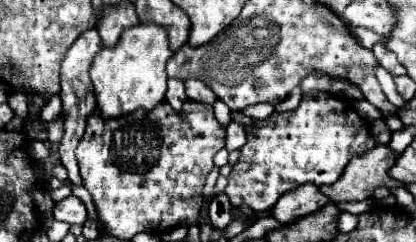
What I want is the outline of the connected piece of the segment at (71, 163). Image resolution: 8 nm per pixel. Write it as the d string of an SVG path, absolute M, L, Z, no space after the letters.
M92 28L92 30L86 30L84 34L78 36L78 40L70 46L70 50L66 52L66 58L62 62L62 72L60 72L60 96L62 96L62 110L66 112L66 122L64 122L64 138L60 142L60 162L62 166L68 170L68 180L76 186L82 184L82 178L78 174L78 162L76 162L76 156L74 156L74 150L84 134L84 128L86 128L86 118L90 116L90 110L94 110L96 106L96 98L94 98L94 86L92 86L92 80L90 80L90 64L94 60L94 56L102 50L102 40L98 36L98 30Z

